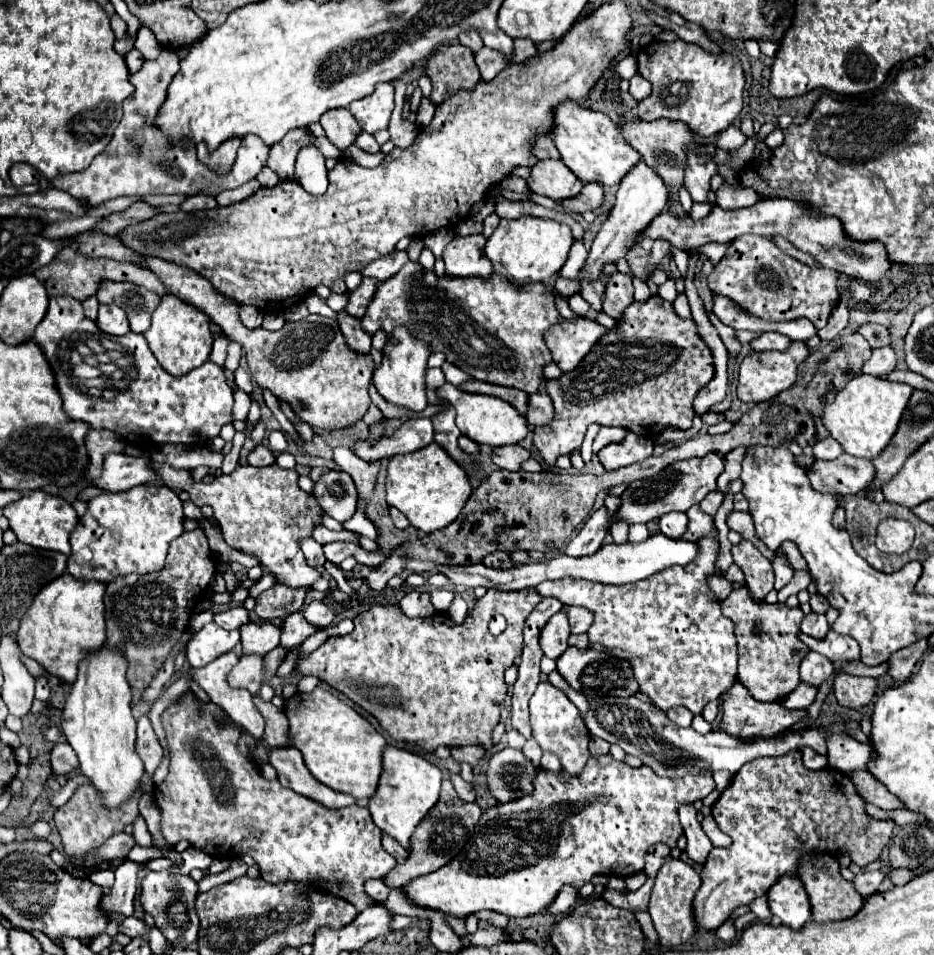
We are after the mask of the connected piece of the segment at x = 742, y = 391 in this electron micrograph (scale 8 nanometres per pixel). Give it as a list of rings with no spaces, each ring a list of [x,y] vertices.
[[[792,342],[784,352],[752,352],[738,368],[738,388],[736,394],[742,402],[764,402],[790,388],[796,380],[796,368],[808,358],[808,348],[804,342]]]

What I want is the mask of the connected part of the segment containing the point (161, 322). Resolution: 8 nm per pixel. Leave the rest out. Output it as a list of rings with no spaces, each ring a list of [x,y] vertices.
[[[170,294],[164,296],[158,308],[154,310],[152,326],[144,336],[152,354],[158,358],[162,368],[166,368],[166,372],[170,372],[172,376],[184,376],[192,368],[198,368],[202,362],[206,362],[214,342],[210,332],[210,318],[196,306]]]

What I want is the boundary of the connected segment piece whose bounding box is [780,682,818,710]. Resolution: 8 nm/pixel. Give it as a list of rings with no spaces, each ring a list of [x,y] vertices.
[[[800,684],[794,692],[790,692],[790,696],[786,696],[780,704],[784,706],[784,708],[788,708],[788,710],[806,710],[812,702],[814,702],[814,698],[816,698],[816,688],[814,686],[808,686],[808,684]]]

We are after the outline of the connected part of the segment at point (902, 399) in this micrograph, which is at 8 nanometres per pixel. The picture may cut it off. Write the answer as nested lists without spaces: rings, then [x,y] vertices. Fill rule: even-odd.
[[[860,374],[852,378],[846,388],[842,388],[832,404],[824,408],[822,424],[828,428],[830,436],[842,446],[842,450],[856,458],[876,458],[892,440],[902,412],[910,400],[912,386],[880,380],[876,376]]]

